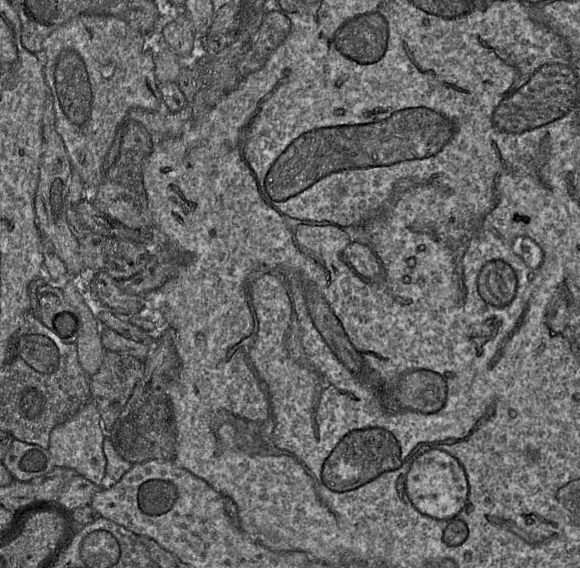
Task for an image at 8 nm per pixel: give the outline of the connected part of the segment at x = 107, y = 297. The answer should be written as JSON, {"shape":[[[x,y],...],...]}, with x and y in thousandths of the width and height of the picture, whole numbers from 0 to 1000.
{"shape":[[[181,477],[166,482],[157,502],[159,512],[195,549],[236,551],[247,537],[245,519],[228,519],[207,509],[203,495]]]}

